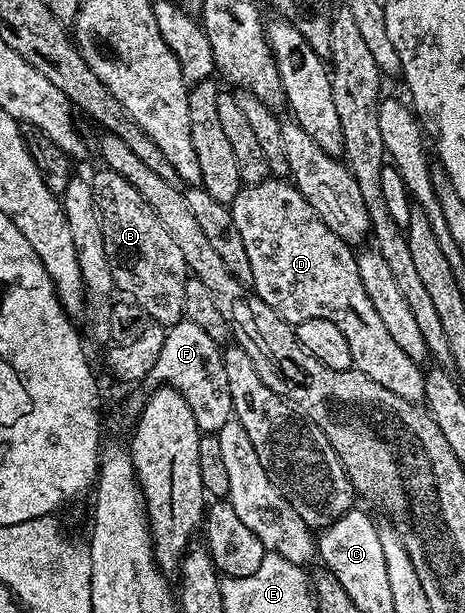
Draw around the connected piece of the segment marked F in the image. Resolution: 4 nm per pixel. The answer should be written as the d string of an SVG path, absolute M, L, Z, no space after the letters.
M183 318L167 331L164 350L160 350L160 358L156 358L156 366L152 366L148 377L151 385L175 388L186 399L188 410L192 410L192 418L196 418L196 426L202 434L218 433L234 414L222 353L220 345L208 338L196 322Z

